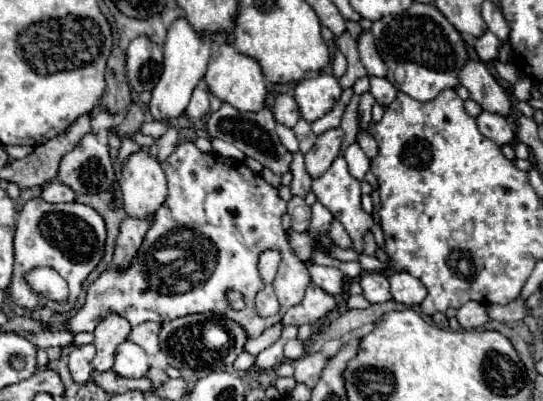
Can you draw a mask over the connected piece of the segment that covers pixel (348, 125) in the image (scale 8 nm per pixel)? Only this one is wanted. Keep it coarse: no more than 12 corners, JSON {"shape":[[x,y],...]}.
{"shape":[[353,96],[343,114],[341,128],[347,132],[341,144],[345,148],[355,142],[359,96]]}

